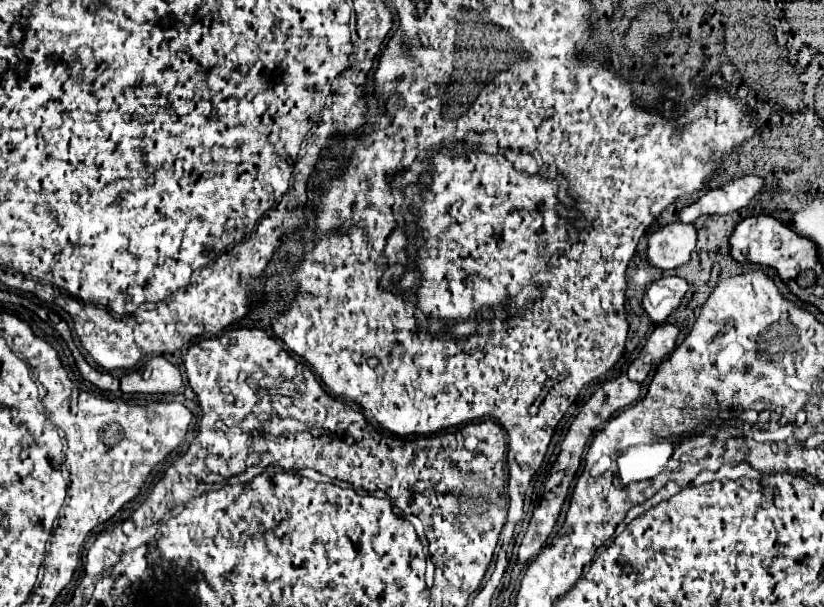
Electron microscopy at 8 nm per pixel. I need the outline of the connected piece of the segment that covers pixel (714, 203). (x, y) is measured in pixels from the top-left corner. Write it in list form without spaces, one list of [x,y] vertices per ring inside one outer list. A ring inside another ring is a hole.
[[[753,175],[733,179],[729,185],[711,189],[699,201],[685,207],[679,219],[685,223],[693,223],[699,215],[727,215],[741,211],[755,199],[755,195],[763,189],[763,185],[765,181]]]

